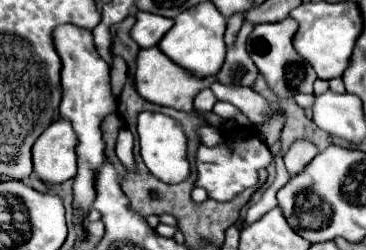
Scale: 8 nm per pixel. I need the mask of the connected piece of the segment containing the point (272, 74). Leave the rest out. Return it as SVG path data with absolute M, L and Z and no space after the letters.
M285 18L281 22L271 22L271 24L257 24L247 42L247 52L249 52L251 60L255 62L259 72L265 76L269 88L277 94L277 98L291 98L297 92L313 94L313 82L317 78L315 70L311 68L311 64L305 58L301 58L297 54L297 50L291 44L293 36L297 32L297 26L299 24L293 18Z

